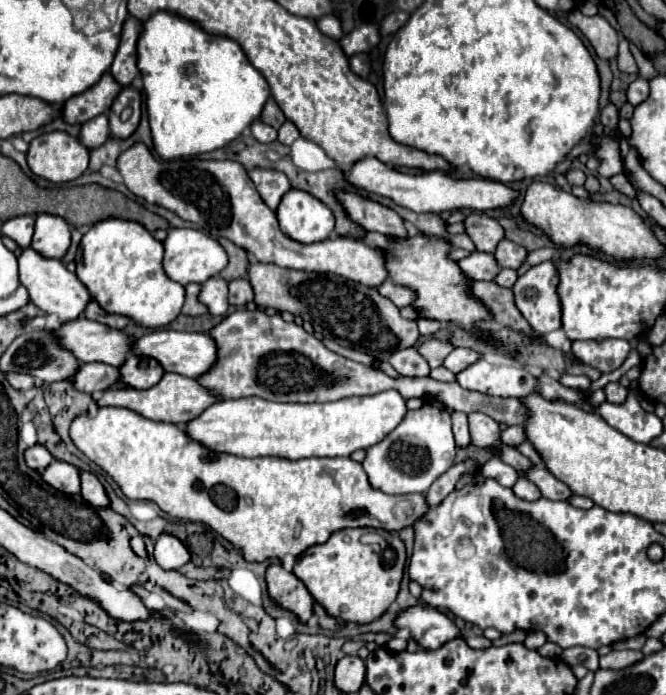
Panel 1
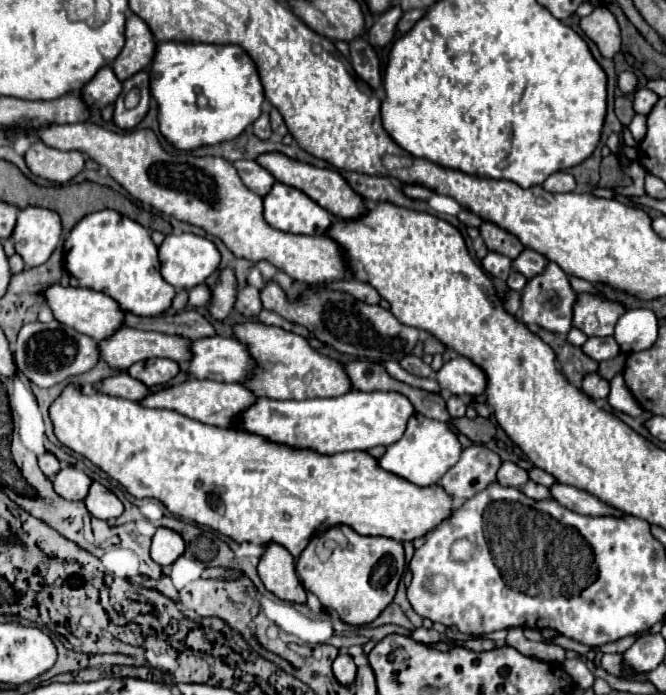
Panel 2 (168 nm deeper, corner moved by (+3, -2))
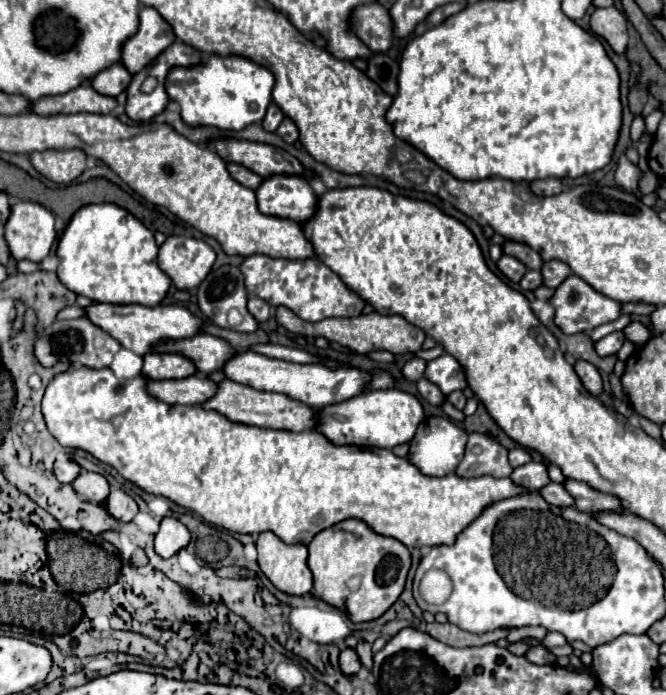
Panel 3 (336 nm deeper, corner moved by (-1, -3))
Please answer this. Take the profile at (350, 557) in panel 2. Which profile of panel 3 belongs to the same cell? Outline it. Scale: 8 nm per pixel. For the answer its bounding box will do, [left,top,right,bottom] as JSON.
[308,519,410,623]

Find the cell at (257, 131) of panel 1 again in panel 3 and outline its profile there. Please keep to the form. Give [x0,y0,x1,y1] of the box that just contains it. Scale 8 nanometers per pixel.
[262,103,284,131]

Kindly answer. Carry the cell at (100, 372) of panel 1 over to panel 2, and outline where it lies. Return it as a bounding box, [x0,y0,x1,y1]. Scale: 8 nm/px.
[98,372,152,402]

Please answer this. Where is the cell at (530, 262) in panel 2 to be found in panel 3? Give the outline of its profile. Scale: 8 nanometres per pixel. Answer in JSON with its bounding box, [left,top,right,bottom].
[540,261,570,289]

